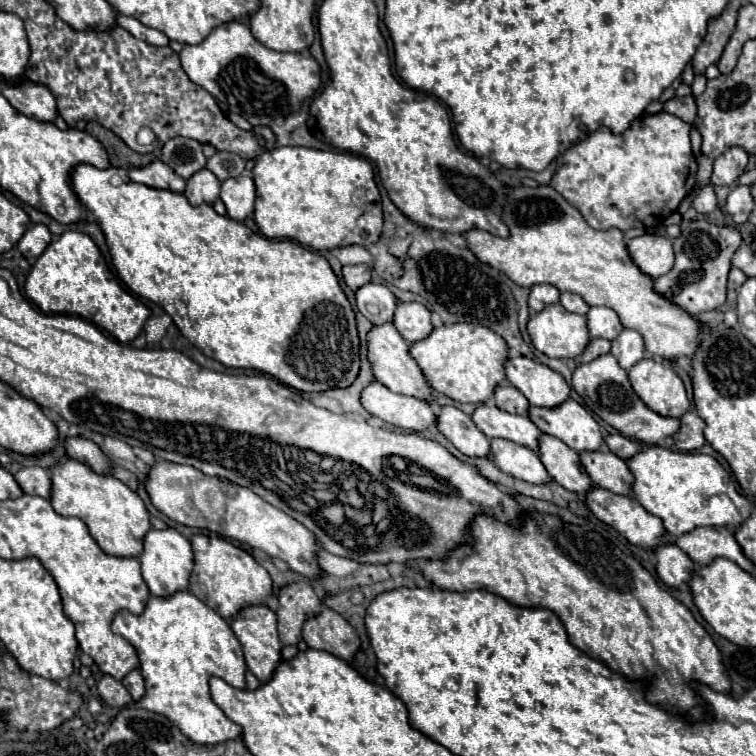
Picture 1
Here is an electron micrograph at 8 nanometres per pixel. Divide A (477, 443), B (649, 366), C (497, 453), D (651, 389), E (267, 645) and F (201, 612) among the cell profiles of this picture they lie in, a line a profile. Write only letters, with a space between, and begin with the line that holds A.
A
B D
C
E
F

